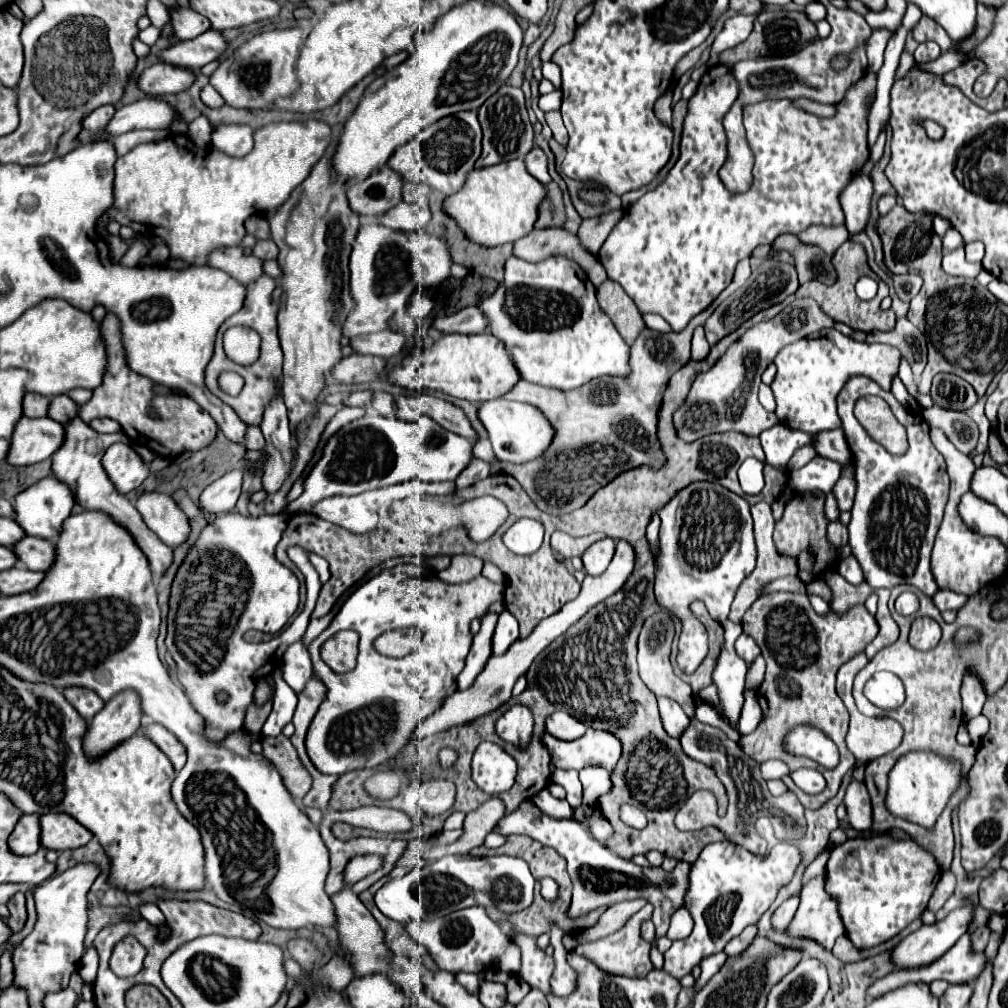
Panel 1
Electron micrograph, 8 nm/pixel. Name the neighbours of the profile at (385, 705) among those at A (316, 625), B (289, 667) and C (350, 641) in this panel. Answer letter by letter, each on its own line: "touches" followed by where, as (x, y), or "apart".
A: touches (321, 631)
B: touches (310, 660)
C: touches (357, 651)

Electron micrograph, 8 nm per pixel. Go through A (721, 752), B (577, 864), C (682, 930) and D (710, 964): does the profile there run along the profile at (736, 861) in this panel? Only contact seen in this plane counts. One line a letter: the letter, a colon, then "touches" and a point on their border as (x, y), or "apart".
A: touches (742, 846)
B: touches (687, 885)
C: touches (692, 928)
D: touches (710, 955)

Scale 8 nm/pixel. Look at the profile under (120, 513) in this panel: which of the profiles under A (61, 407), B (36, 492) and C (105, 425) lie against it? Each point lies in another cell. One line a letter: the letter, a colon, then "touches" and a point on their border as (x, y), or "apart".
A: touches (71, 419)
B: touches (68, 487)
C: touches (102, 432)

